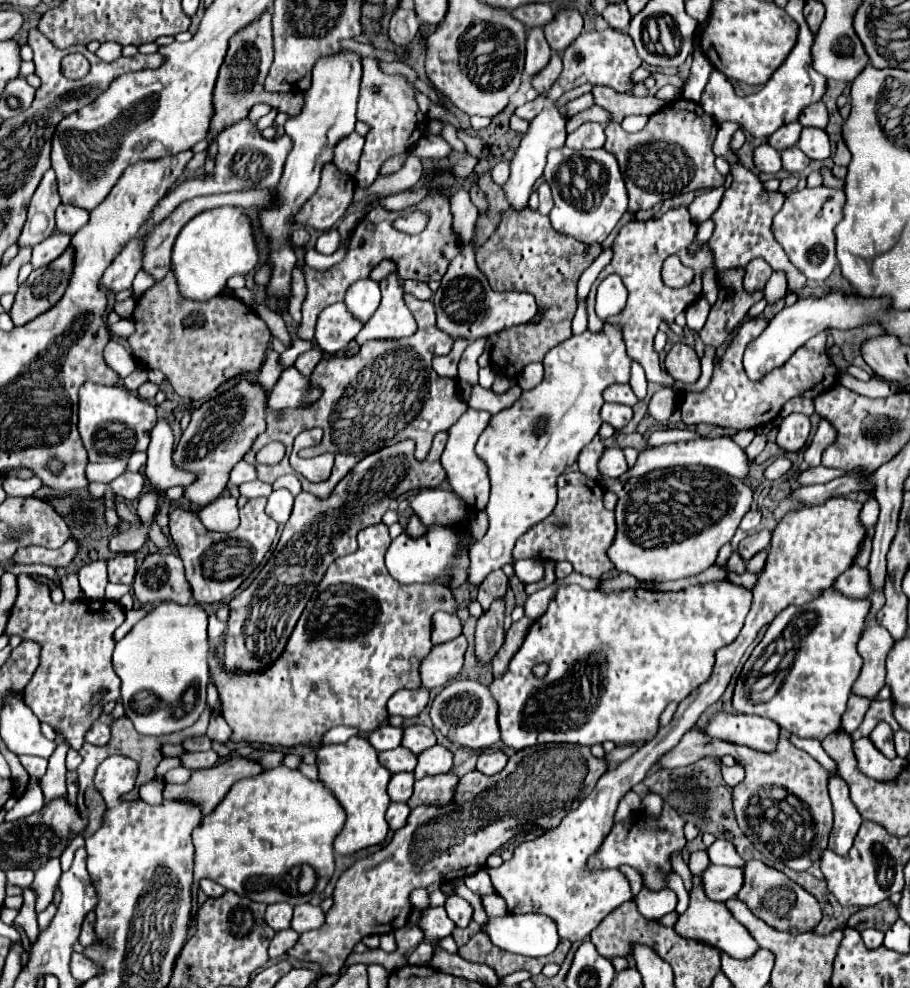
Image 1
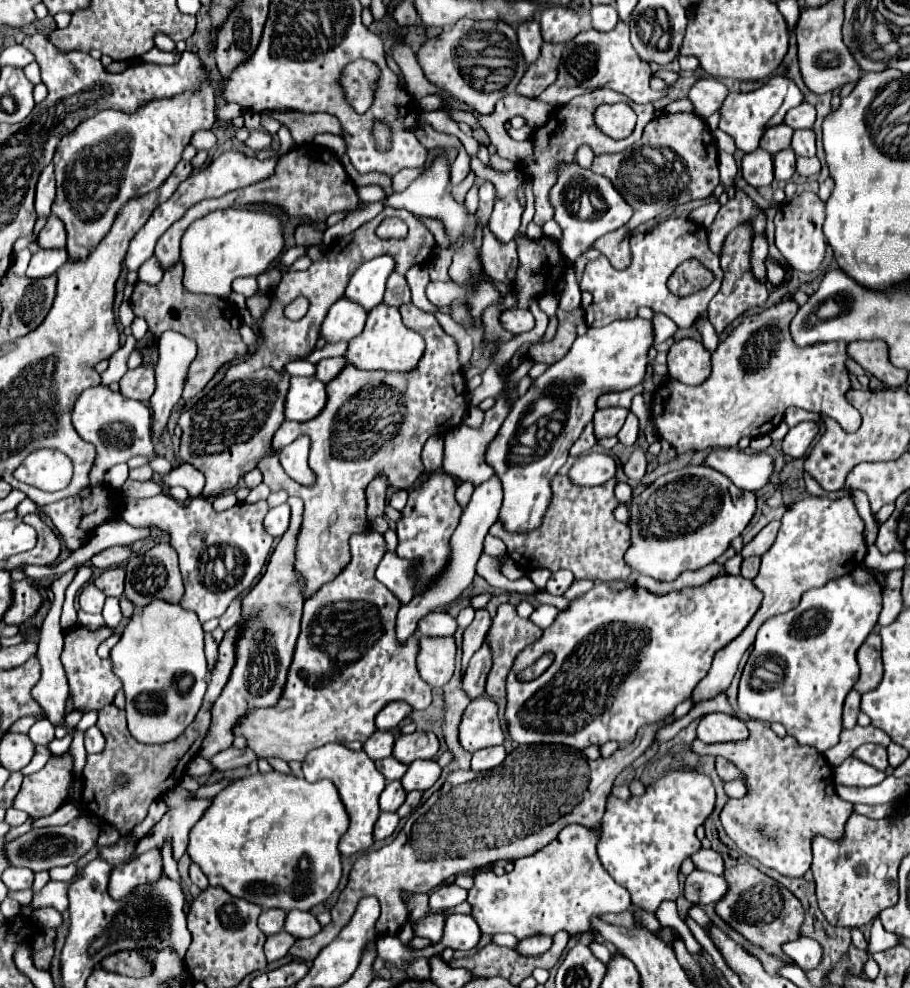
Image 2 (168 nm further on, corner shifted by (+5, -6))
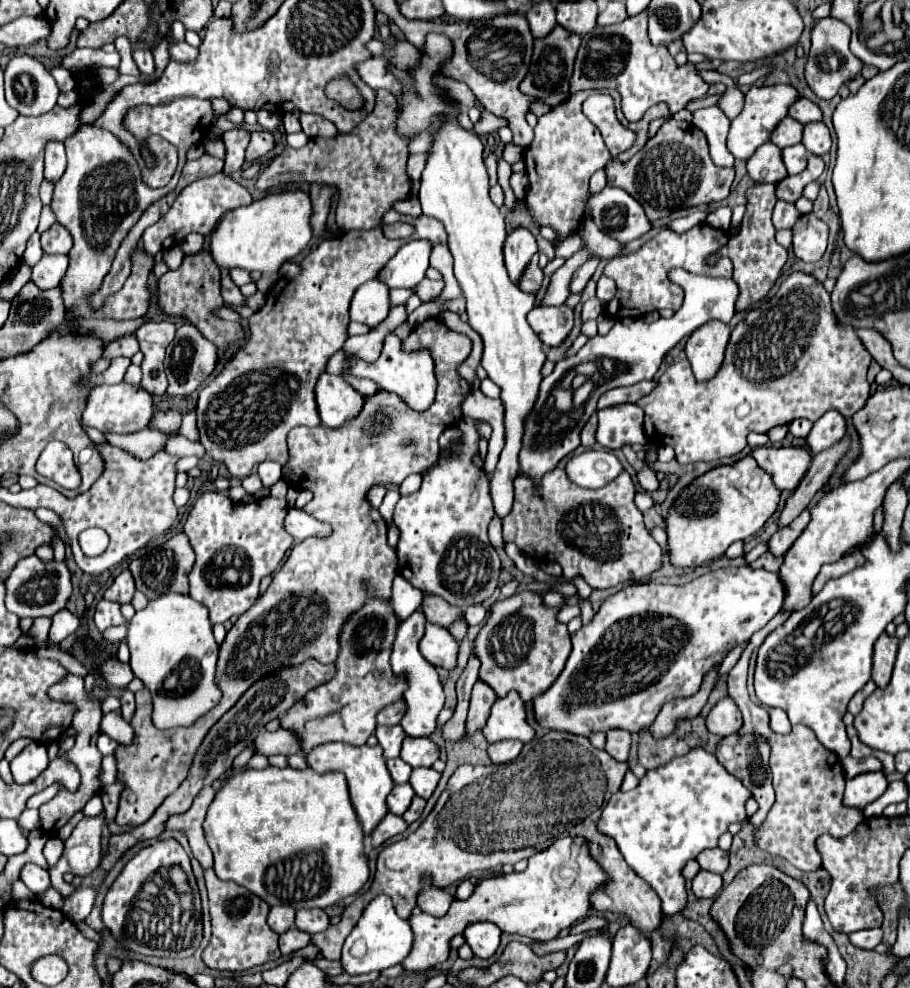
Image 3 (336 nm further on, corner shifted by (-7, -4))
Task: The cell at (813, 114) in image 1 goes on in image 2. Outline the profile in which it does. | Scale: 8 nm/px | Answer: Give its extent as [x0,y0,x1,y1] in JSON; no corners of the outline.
[786,102,816,130]

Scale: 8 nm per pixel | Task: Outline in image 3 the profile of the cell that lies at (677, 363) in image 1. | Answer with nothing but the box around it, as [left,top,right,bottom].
[684,320,730,382]

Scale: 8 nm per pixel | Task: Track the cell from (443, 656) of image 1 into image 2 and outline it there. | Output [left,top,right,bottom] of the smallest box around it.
[418,636,456,688]

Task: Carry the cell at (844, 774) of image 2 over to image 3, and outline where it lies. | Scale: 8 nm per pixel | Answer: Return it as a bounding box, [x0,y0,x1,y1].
[844,772,888,812]

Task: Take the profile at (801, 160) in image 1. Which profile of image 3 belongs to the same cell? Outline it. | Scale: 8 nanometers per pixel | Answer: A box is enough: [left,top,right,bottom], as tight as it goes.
[782,144,808,174]

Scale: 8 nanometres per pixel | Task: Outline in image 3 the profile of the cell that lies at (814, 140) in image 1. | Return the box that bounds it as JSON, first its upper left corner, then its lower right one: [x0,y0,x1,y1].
[802,122,832,156]

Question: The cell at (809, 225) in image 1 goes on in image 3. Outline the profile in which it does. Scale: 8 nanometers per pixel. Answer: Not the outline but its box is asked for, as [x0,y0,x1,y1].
[794,214,828,262]

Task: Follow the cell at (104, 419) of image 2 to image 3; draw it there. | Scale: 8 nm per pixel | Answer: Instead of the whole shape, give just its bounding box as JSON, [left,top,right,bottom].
[82,382,154,434]

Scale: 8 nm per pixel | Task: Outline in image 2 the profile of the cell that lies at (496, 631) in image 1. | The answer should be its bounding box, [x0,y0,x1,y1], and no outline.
[462,640,492,700]

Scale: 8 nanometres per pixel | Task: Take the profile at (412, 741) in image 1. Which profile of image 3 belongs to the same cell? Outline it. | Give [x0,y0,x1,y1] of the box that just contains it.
[400,738,438,768]

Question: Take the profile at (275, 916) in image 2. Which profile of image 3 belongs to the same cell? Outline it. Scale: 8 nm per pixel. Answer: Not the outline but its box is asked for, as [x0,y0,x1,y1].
[268,906,296,934]

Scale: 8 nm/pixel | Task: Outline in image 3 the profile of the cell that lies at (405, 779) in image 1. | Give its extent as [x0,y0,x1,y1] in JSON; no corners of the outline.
[386,784,414,816]

